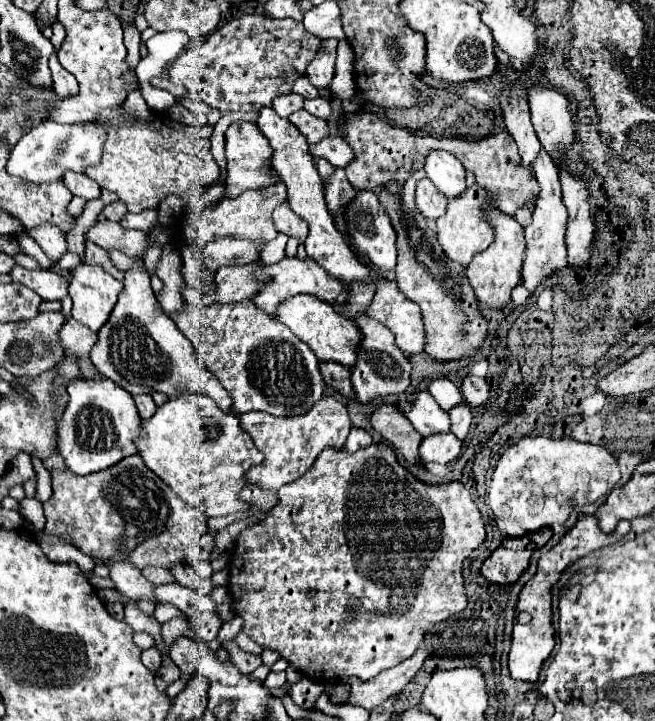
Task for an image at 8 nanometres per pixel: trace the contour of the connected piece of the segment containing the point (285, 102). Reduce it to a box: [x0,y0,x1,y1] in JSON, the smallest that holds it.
[272,93,304,117]

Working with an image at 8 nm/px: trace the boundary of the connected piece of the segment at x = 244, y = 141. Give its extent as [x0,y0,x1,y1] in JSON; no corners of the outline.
[226,121,278,195]

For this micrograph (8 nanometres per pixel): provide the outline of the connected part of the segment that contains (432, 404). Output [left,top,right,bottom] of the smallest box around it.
[402,389,450,437]

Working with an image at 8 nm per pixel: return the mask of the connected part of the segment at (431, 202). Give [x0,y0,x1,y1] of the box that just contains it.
[416,177,448,221]

